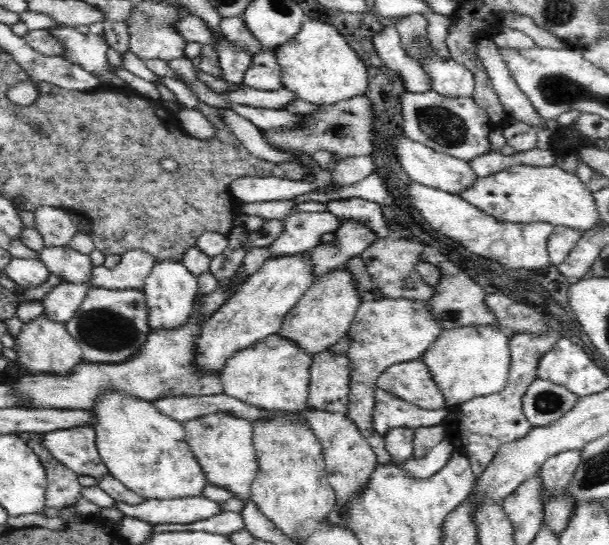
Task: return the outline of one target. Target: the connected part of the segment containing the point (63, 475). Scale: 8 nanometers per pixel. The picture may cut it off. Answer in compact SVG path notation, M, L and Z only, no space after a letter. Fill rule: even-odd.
M18 432L17 434L37 454L45 467L47 473L45 506L54 509L76 503L81 497L82 488L79 484L79 476L52 457L43 445L43 433Z

